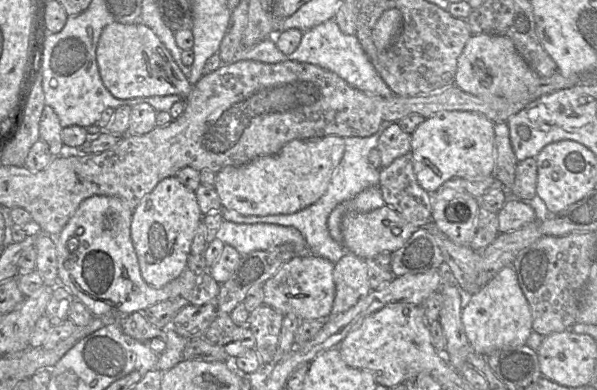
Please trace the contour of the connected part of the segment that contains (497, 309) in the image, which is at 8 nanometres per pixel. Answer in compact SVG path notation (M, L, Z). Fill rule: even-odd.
M513 265L504 267L478 292L468 295L462 323L473 350L483 356L503 348L526 344L532 329L532 313Z

